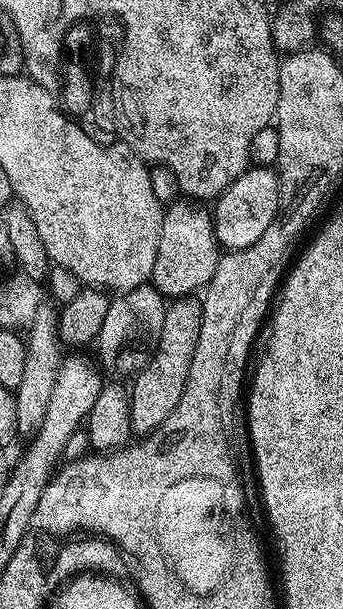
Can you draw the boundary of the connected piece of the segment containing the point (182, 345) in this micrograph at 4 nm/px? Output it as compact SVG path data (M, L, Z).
M198 297L179 298L168 305L165 320L161 323L161 336L157 340L157 348L147 361L147 366L135 375L129 386L129 420L132 435L152 434L161 424L165 424L169 412L177 408L181 392L185 392L189 364L193 364L193 352L197 352L197 336L201 336L202 323L203 304Z

